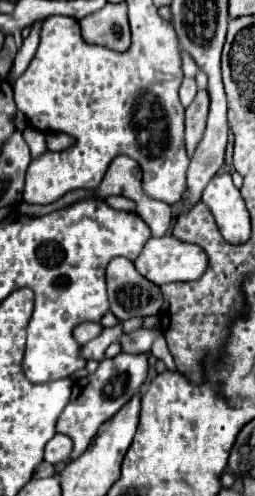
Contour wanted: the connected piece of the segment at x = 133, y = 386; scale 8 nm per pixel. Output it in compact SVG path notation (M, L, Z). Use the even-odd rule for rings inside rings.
M121 352L115 358L105 358L103 362L99 362L95 374L89 374L87 378L81 378L73 384L71 400L57 420L57 432L67 434L73 440L73 454L69 460L85 452L91 440L95 438L97 428L111 416L115 416L135 394L139 394L139 388L147 380L147 368L149 368L147 354Z

